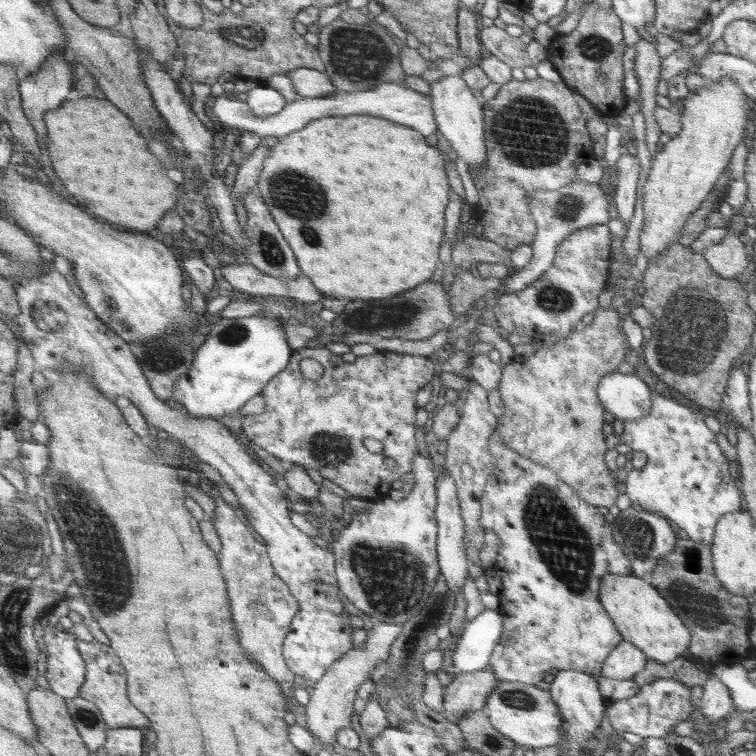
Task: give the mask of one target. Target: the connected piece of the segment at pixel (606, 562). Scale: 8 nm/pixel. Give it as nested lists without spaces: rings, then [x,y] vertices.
[[[500,433],[491,434],[489,448],[495,457],[495,470],[483,492],[480,524],[484,530],[492,529],[501,542],[493,569],[502,581],[497,611],[502,617],[504,630],[489,662],[496,678],[536,685],[548,672],[572,669],[595,677],[610,703],[634,698],[642,690],[634,679],[618,680],[603,675],[607,656],[624,640],[615,621],[603,607],[599,590],[603,576],[628,576],[632,572],[629,558],[616,544],[610,534],[610,524],[600,514],[602,510],[584,501],[554,469],[508,448]]]

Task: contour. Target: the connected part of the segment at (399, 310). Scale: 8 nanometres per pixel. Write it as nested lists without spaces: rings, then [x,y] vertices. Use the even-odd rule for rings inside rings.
[[[428,280],[428,284],[420,284],[420,288],[412,288],[412,292],[404,292],[404,296],[392,296],[390,299],[361,299],[348,302],[348,311],[338,313],[332,322],[333,331],[366,332],[379,334],[382,338],[401,338],[403,340],[426,340],[436,332],[448,330],[457,317],[452,313],[448,290],[441,288],[440,282]]]

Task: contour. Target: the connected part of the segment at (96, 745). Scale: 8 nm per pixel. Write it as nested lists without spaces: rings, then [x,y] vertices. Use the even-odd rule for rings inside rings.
[[[81,697],[66,698],[65,701],[84,744],[92,752],[98,751],[106,743],[108,734],[99,709]]]

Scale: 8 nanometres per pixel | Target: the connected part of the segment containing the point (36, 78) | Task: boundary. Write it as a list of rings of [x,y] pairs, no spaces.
[[[56,51],[51,54],[50,58],[46,58],[42,70],[36,71],[35,74],[22,76],[19,81],[19,93],[23,113],[30,121],[33,129],[43,138],[46,136],[46,130],[48,130],[44,116],[46,116],[48,111],[54,111],[55,108],[62,106],[72,96],[72,77],[73,70],[67,63],[65,56],[60,51]]]

